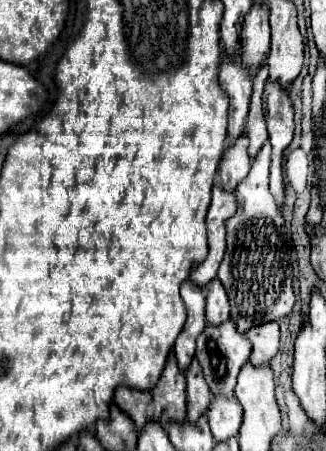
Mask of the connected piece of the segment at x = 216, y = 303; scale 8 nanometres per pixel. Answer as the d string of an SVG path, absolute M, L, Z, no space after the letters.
M218 278L210 280L210 284L204 288L206 292L206 320L208 324L220 324L222 320L230 318L230 306L228 296L224 292L224 286Z

